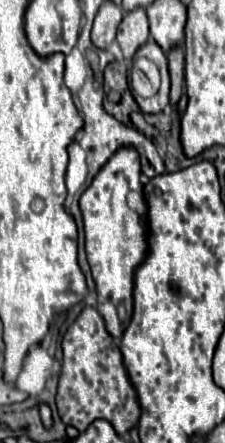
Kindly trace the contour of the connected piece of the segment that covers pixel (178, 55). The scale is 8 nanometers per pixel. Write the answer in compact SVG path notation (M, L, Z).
M180 46L168 52L168 70L170 70L170 80L172 80L170 104L176 108L182 96L182 82L184 82L184 50Z

